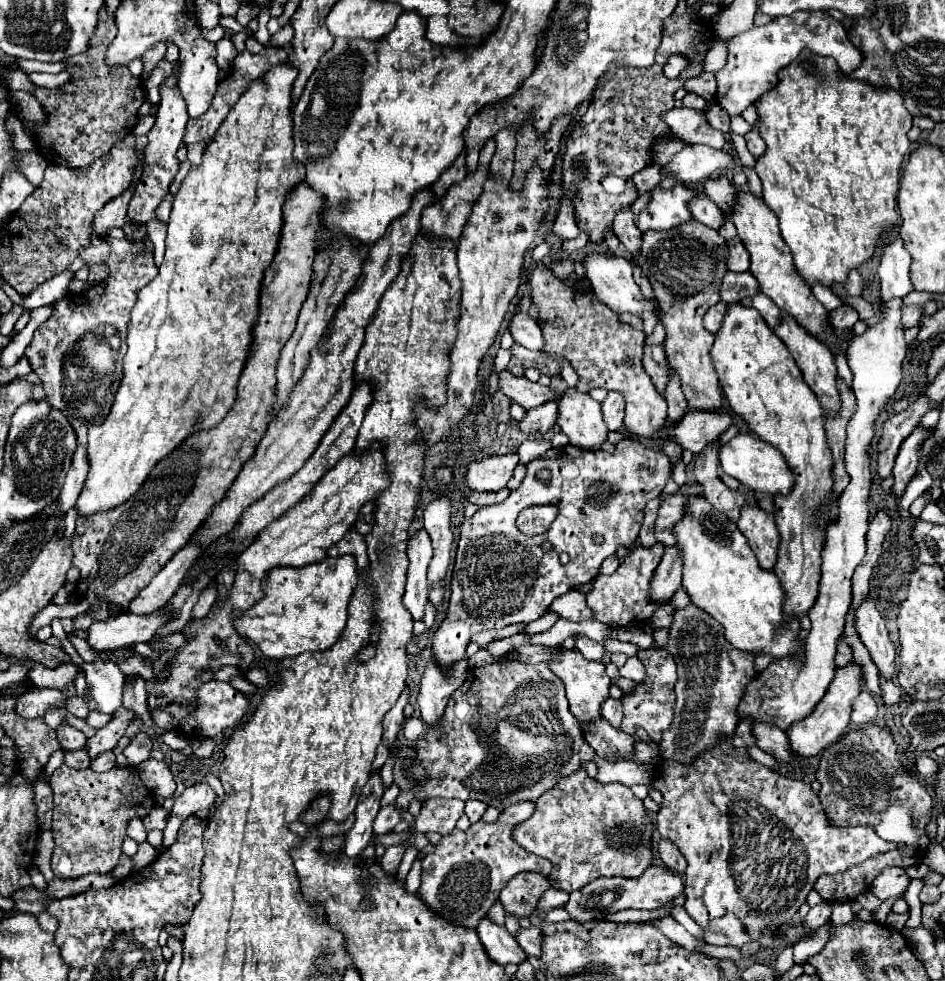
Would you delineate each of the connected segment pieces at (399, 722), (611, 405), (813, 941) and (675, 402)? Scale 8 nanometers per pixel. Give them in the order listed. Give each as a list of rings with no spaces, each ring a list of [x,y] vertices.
[[[404,689],[404,693],[400,695],[400,699],[398,699],[398,703],[394,705],[394,709],[390,709],[388,713],[386,713],[386,717],[384,717],[384,741],[392,747],[394,745],[394,741],[396,741],[396,737],[398,737],[398,733],[402,731],[402,725],[404,725],[404,707],[406,707],[406,703],[408,703],[408,689]]]
[[[610,391],[602,401],[602,415],[608,431],[620,431],[620,427],[624,425],[624,401],[618,391]]]
[[[830,925],[826,929],[822,929],[822,933],[816,933],[814,937],[806,937],[806,941],[800,941],[798,945],[794,945],[794,961],[798,965],[804,965],[808,957],[822,951],[822,945],[828,941],[828,929],[830,929]]]
[[[668,369],[668,375],[670,375],[670,381],[664,389],[664,399],[668,401],[668,423],[674,423],[674,421],[678,421],[680,415],[686,413],[688,403],[686,403],[682,389],[680,389],[680,379],[678,379],[676,371]]]

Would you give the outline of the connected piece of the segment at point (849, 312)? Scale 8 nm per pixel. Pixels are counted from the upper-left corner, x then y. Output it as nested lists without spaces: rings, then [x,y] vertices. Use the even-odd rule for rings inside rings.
[[[840,305],[832,311],[828,311],[828,323],[834,331],[844,331],[844,329],[850,329],[854,323],[858,321],[858,315],[854,313],[854,309],[846,307],[846,305]]]

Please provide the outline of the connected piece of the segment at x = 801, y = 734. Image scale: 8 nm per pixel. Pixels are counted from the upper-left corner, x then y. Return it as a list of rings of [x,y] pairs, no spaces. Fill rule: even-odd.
[[[850,663],[846,669],[836,669],[836,677],[830,683],[822,701],[816,705],[816,709],[804,721],[790,725],[786,731],[790,739],[790,749],[798,755],[798,759],[810,759],[818,755],[822,749],[826,749],[846,733],[846,727],[850,723],[850,701],[858,697],[860,687],[862,687],[862,673],[858,673],[858,665]]]

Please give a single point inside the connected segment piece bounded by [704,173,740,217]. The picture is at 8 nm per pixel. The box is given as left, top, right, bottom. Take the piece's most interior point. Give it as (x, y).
(722, 191)

